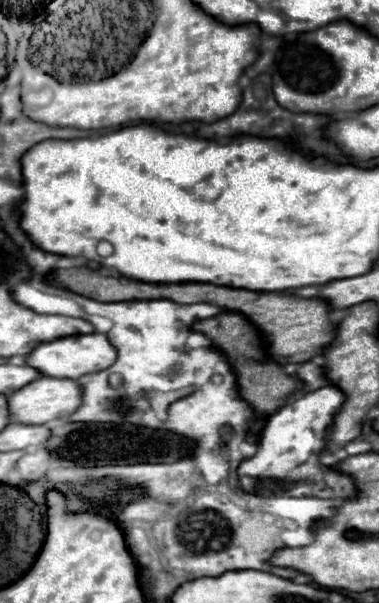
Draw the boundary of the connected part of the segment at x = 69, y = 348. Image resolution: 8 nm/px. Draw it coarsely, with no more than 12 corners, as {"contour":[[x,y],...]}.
{"contour":[[102,333],[34,347],[26,365],[40,375],[78,379],[116,359]]}

